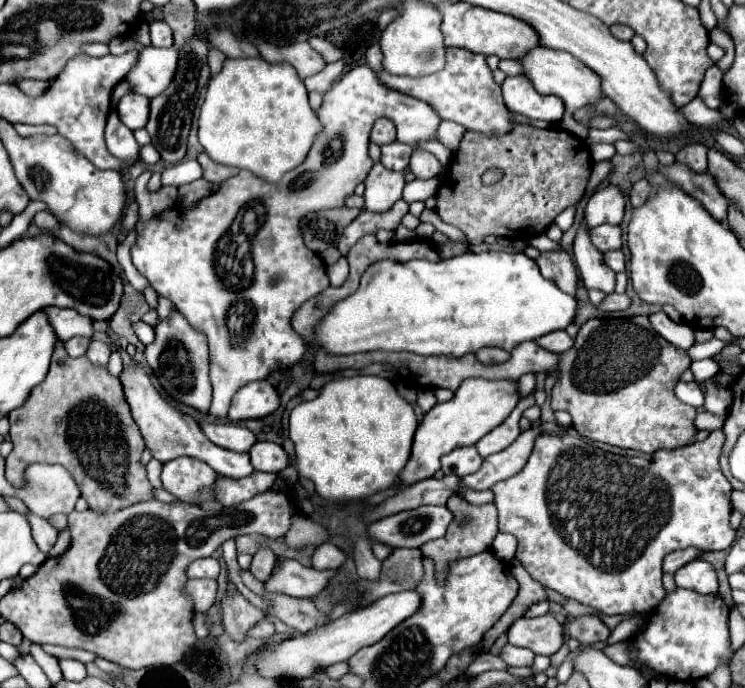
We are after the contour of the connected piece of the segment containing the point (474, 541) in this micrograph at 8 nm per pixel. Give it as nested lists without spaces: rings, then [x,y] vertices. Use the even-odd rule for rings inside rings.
[[[452,494],[448,498],[448,502],[446,502],[446,508],[454,514],[454,520],[448,526],[446,536],[427,542],[421,547],[423,555],[434,560],[434,564],[436,564],[436,582],[438,584],[446,582],[448,566],[452,562],[488,550],[492,546],[494,536],[498,534],[498,512],[496,512],[496,504],[494,502],[488,502],[488,504],[482,504],[482,506],[474,506],[474,504],[466,502],[462,496]]]

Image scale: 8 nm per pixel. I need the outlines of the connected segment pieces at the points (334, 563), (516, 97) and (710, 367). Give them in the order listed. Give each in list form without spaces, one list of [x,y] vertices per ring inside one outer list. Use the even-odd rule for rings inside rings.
[[[320,544],[312,554],[312,568],[316,570],[336,570],[344,564],[346,556],[334,544]]]
[[[524,74],[508,76],[502,84],[502,94],[510,110],[524,114],[528,118],[544,122],[560,122],[564,116],[562,100],[554,96],[554,104],[544,104],[544,96],[534,90],[532,82]]]
[[[708,358],[708,360],[692,362],[692,364],[690,364],[690,370],[692,370],[692,374],[694,374],[694,380],[696,380],[696,382],[704,382],[704,380],[708,380],[708,378],[716,376],[720,368],[718,368],[718,364],[716,364],[712,358]]]

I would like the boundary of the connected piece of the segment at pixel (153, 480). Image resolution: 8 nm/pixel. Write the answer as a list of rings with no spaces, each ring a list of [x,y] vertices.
[[[150,460],[148,462],[148,480],[154,488],[162,488],[162,482],[160,482],[160,474],[162,472],[163,464],[158,460]]]

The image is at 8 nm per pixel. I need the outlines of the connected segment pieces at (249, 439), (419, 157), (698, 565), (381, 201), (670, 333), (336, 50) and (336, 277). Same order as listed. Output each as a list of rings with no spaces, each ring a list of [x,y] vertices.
[[[204,424],[202,426],[204,434],[208,436],[210,442],[232,450],[232,452],[250,452],[250,448],[258,442],[256,436],[246,428],[238,424]]]
[[[414,150],[412,158],[410,158],[410,172],[418,180],[430,180],[430,178],[436,178],[442,172],[442,166],[436,160],[436,156],[432,156],[430,152]]]
[[[692,560],[686,566],[682,566],[674,574],[676,586],[696,590],[700,594],[714,594],[718,592],[718,580],[714,568],[704,560]]]
[[[376,162],[364,184],[368,192],[368,202],[366,202],[368,210],[386,212],[388,208],[392,208],[396,200],[402,198],[404,172],[392,172],[384,168],[382,162]]]
[[[662,310],[650,316],[650,322],[654,326],[654,330],[668,340],[670,344],[674,344],[680,350],[688,350],[696,340],[694,340],[694,330],[686,324],[686,322],[672,322]]]
[[[314,36],[314,38],[310,38],[308,42],[310,42],[310,46],[312,46],[316,52],[322,54],[322,58],[324,58],[326,62],[336,62],[336,60],[344,58],[344,54],[346,54],[346,50],[344,50],[342,46],[334,44],[334,42],[326,40],[326,38],[320,38],[320,36]]]
[[[342,256],[336,264],[328,266],[328,278],[330,278],[330,284],[332,286],[340,286],[348,276],[348,260],[346,256]]]

